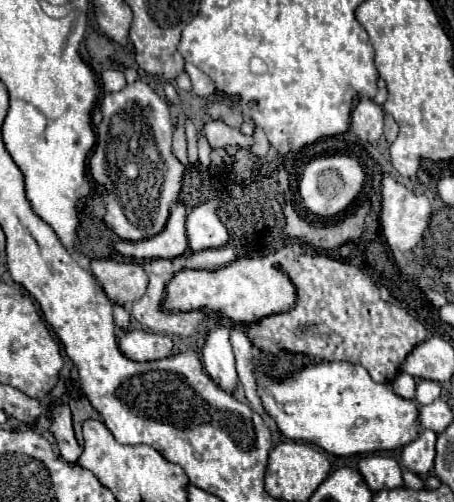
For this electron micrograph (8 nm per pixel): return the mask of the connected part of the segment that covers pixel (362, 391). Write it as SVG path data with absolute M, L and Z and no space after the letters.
M309 364L285 380L261 376L257 386L265 410L287 438L321 446L335 456L395 450L419 436L419 404L397 396L391 384L373 382L359 364Z

